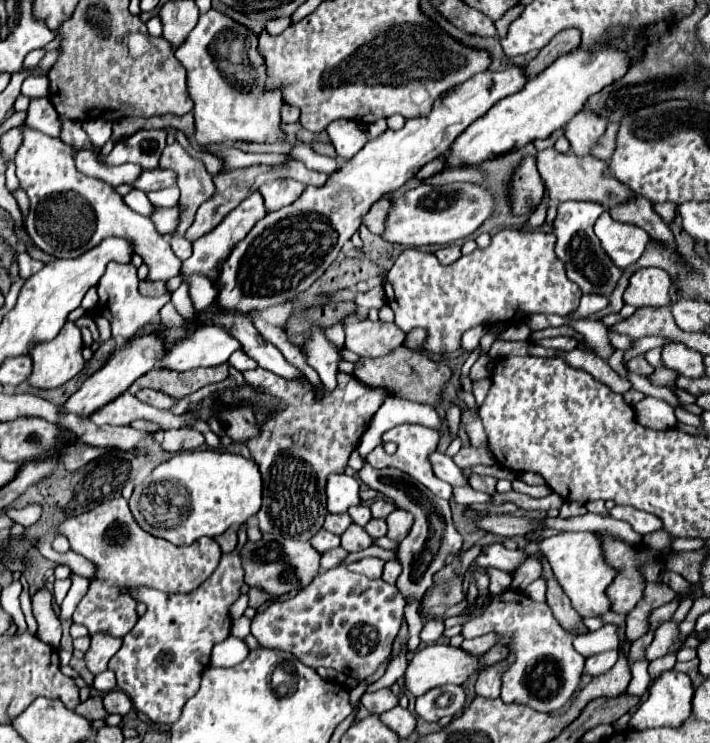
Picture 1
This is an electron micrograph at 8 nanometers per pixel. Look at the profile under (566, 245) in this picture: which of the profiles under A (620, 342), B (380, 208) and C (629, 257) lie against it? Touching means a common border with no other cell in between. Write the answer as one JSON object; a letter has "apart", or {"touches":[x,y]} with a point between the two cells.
{"A":"apart","B":"apart","C":{"touches":[601,245]}}

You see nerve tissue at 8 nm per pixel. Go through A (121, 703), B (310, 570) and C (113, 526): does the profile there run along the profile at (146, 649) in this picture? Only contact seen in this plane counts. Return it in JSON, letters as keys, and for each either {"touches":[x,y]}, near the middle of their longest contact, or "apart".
{"A":{"touches":[128,697]},"B":{"touches":[242,567]},"C":{"touches":[172,593]}}

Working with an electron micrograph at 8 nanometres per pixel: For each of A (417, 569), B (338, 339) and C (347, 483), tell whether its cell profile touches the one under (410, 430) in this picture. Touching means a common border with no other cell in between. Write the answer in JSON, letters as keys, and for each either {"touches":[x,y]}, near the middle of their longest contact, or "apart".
{"A":{"touches":[409,476]},"B":"apart","C":"apart"}

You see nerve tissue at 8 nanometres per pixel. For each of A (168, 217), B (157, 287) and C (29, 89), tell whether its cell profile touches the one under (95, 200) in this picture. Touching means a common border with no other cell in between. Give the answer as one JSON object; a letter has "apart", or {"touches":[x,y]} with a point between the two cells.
{"A":{"touches":[157,229]},"B":{"touches":[156,280]},"C":"apart"}

